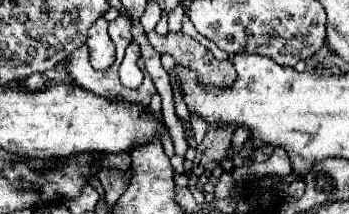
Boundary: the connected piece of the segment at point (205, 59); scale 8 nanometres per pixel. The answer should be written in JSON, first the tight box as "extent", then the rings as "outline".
{"extent":[147,31,235,87],"outline":[[[155,31],[147,33],[149,43],[157,53],[167,53],[171,55],[179,65],[191,69],[205,81],[207,85],[221,85],[229,87],[235,81],[235,69],[229,59],[219,61],[211,55],[209,49],[205,49],[201,43],[195,39],[187,37],[185,33],[167,33],[167,35],[157,35]]]}

